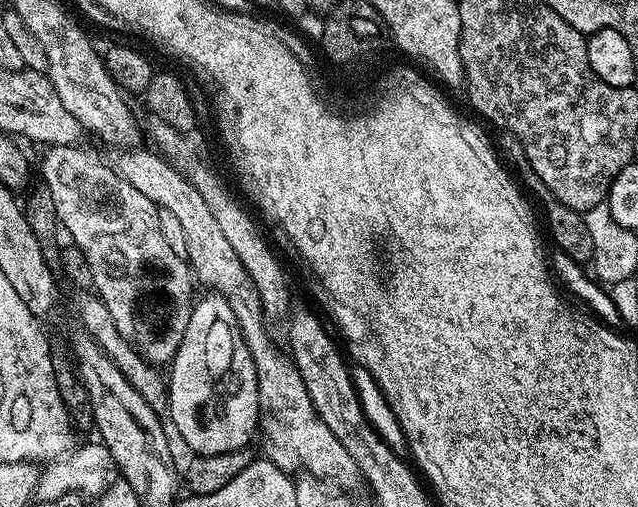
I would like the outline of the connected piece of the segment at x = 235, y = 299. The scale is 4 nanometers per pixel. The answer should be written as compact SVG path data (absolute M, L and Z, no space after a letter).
M127 148L116 153L119 155L113 159L115 171L125 180L129 180L129 184L133 184L133 188L137 188L137 192L142 192L155 207L174 213L175 219L178 219L178 222L181 223L181 229L185 234L185 243L188 249L186 261L189 263L194 277L198 281L200 278L207 285L206 289L208 291L221 295L229 304L229 308L233 308L233 316L237 316L239 331L243 333L243 339L253 356L253 364L257 372L257 396L259 397L257 434L260 439L263 437L262 453L273 464L277 464L288 472L303 470L299 472L306 472L312 478L322 478L339 488L351 488L347 486L360 485L361 475L353 456L349 456L349 452L345 452L345 444L341 444L341 440L337 440L337 436L333 436L333 432L329 432L329 428L319 419L319 413L315 411L309 400L309 392L305 392L305 384L301 380L294 362L284 351L282 354L271 343L271 338L267 335L266 324L268 325L268 323L265 321L265 315L259 305L259 298L255 295L255 285L251 283L251 278L247 274L247 269L241 264L241 260L237 260L237 252L233 252L229 240L225 240L221 228L217 225L217 220L213 220L213 214L209 212L209 206L205 204L205 200L197 192L197 188L191 182L190 177L184 171L182 174L181 171L174 170L162 158L162 156L164 157L162 153L159 153L160 155L153 154L149 150L139 149Z

